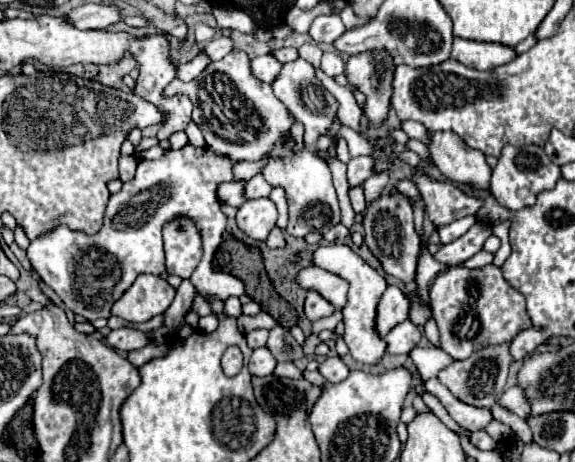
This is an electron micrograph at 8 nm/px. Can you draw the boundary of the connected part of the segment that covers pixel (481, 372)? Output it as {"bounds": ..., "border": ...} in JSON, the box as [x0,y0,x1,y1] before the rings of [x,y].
{"bounds":[438,344,532,444],"border":[[[498,344],[498,346],[486,346],[480,348],[478,352],[474,352],[474,356],[466,358],[466,360],[454,360],[454,364],[450,364],[450,368],[444,368],[438,378],[440,382],[462,402],[466,404],[474,404],[474,406],[482,406],[482,408],[490,408],[494,414],[494,420],[510,424],[514,428],[514,432],[524,440],[524,444],[532,442],[532,432],[528,428],[528,424],[518,418],[512,416],[510,412],[502,410],[496,404],[496,398],[502,394],[504,386],[506,386],[506,378],[508,378],[508,368],[512,364],[512,356],[510,356],[510,344]]]}

